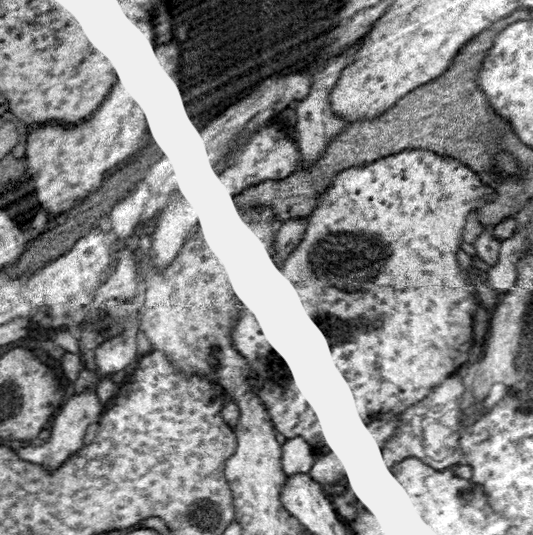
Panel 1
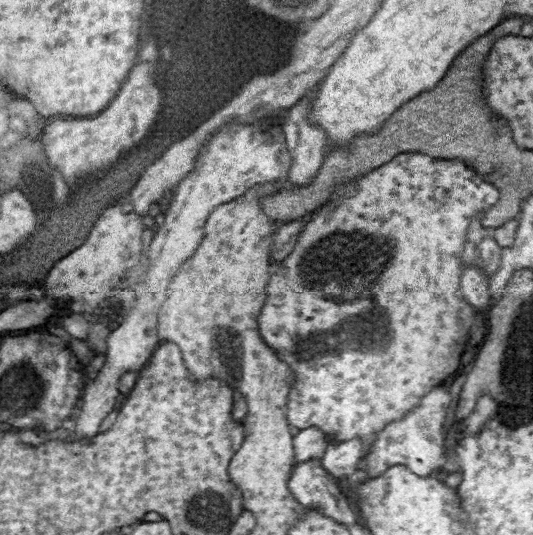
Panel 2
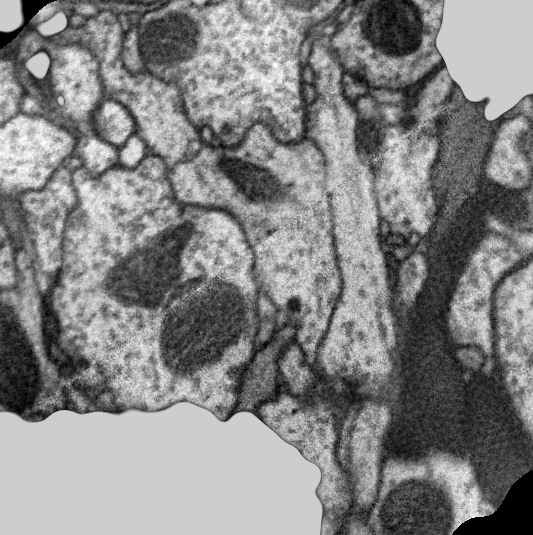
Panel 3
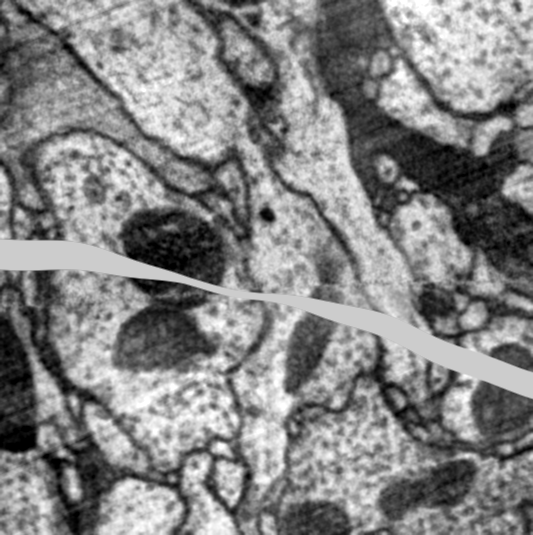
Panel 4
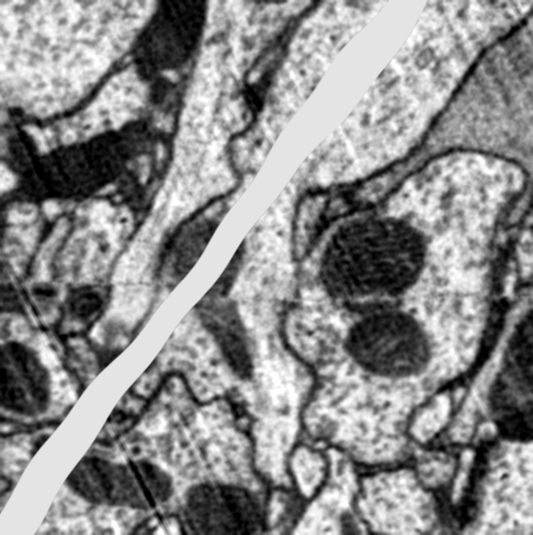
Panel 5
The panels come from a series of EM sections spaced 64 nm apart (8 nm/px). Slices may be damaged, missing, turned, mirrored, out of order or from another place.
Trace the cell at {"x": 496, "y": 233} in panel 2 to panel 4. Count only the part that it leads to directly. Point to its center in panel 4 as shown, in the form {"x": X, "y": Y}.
{"x": 22, "y": 223}

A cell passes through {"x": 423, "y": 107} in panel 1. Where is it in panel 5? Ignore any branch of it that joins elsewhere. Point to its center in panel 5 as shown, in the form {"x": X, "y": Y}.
{"x": 501, "y": 109}

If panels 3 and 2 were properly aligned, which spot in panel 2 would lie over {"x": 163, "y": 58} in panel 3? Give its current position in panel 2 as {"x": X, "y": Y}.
{"x": 227, "y": 498}

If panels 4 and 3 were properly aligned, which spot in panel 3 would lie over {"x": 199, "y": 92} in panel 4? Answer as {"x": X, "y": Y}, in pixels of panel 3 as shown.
{"x": 309, "y": 442}

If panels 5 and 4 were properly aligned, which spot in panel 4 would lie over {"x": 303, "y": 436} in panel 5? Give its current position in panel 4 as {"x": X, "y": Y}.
{"x": 237, "y": 441}

